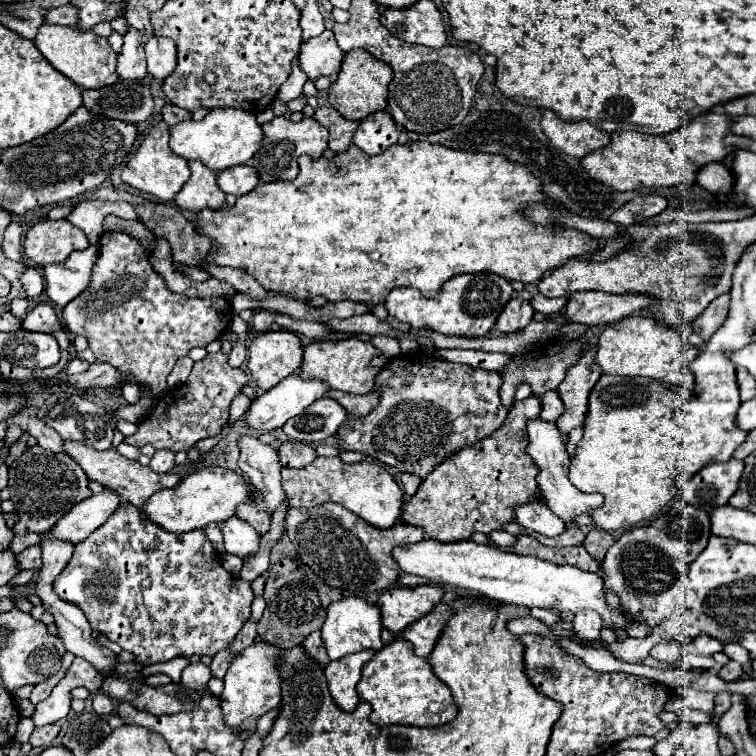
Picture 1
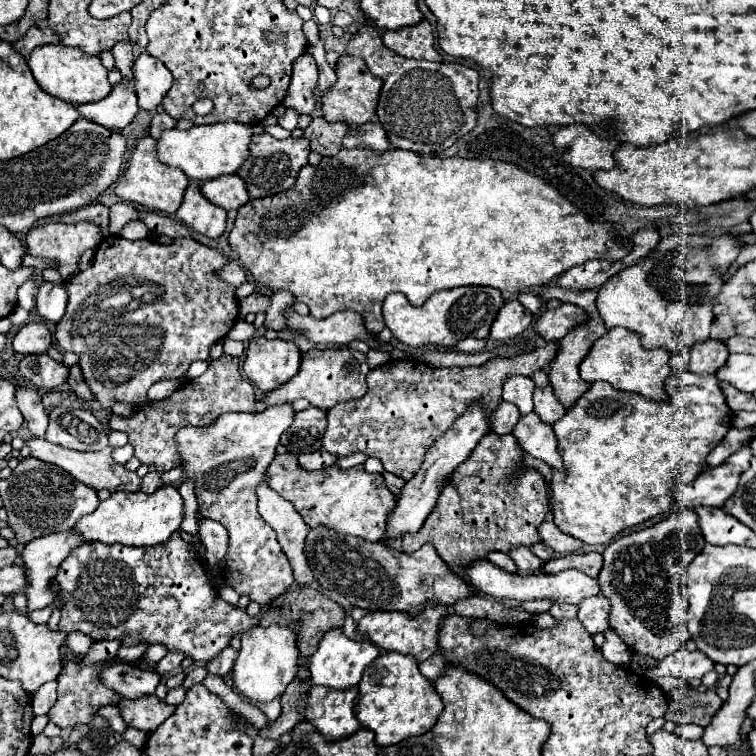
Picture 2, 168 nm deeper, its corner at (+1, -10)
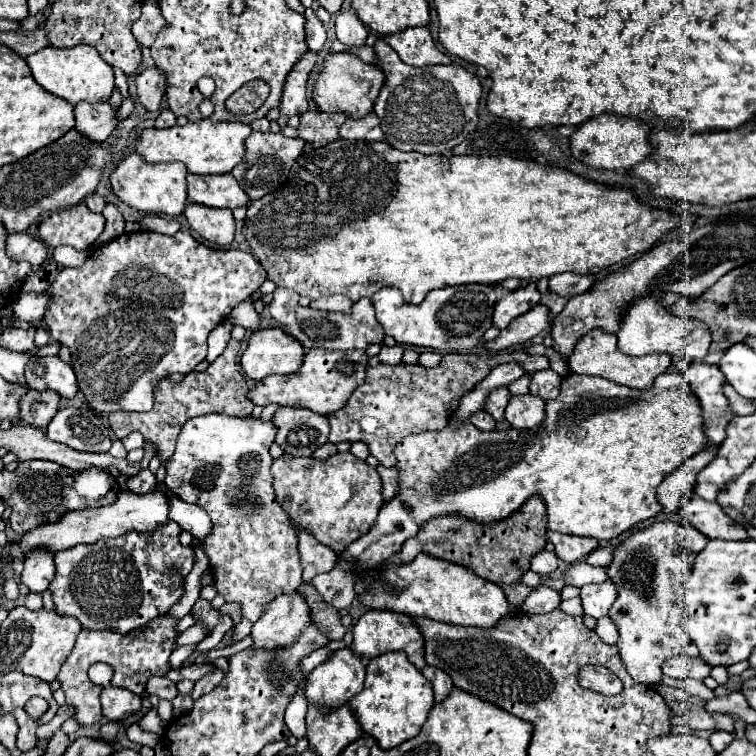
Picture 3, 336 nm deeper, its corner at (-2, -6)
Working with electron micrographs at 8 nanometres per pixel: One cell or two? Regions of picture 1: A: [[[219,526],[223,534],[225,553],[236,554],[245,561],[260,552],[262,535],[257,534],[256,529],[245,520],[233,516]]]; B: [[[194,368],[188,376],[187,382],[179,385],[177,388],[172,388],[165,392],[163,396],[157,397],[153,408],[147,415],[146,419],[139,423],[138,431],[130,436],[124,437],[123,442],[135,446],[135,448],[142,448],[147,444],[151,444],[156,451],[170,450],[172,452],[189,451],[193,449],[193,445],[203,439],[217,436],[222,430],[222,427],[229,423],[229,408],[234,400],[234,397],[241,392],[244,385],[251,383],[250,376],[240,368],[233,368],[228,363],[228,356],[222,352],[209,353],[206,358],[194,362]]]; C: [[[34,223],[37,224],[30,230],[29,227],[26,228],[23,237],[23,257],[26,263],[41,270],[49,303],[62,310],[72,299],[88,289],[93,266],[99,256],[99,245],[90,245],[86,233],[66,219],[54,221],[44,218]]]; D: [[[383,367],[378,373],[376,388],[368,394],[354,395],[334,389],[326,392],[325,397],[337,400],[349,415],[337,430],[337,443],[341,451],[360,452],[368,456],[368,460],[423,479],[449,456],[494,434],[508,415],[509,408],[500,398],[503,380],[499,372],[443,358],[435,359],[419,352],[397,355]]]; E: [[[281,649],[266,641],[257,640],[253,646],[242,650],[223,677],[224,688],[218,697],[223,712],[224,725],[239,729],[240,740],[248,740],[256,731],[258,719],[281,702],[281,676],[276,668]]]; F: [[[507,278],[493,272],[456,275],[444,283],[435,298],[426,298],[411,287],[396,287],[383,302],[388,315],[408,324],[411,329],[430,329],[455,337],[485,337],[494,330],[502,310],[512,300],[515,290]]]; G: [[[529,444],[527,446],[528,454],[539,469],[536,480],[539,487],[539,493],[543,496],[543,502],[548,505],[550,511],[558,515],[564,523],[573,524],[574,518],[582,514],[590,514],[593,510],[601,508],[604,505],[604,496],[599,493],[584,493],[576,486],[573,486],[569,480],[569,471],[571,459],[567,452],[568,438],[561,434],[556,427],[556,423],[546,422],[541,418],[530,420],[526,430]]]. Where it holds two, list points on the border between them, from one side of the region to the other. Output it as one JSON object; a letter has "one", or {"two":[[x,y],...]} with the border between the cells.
{"A":"one","B":"one","C":{"two":[[89,244],[84,249],[72,251],[62,261],[49,263],[41,271]]},"D":{"two":[[376,388],[378,386],[380,388],[378,403],[362,417],[349,415]]},"E":"one","F":"one","G":"one"}

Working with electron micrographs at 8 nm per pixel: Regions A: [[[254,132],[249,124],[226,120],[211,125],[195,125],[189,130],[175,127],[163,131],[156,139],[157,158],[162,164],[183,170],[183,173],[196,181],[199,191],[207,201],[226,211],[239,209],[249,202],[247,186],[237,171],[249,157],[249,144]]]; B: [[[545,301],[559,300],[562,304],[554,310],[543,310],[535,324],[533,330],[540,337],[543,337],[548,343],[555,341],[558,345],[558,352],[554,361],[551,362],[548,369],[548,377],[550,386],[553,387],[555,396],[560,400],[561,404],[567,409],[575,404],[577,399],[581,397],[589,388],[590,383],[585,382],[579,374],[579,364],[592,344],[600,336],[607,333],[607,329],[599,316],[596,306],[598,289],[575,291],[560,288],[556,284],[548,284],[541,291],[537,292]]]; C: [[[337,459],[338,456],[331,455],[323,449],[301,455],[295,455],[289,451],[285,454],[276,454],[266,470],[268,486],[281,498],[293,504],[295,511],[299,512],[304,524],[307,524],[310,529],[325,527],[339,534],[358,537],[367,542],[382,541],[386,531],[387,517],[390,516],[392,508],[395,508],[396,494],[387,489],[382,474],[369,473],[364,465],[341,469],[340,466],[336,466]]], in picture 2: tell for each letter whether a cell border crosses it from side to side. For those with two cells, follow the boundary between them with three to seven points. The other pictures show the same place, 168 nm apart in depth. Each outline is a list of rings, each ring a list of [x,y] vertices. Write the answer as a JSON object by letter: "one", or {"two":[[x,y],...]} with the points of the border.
{"A":{"two":[[236,173],[220,175],[198,183]]},"B":{"two":[[562,303],[574,303],[583,311],[586,319],[575,325],[555,342]]},"C":{"two":[[298,455],[297,460],[305,469],[313,470],[335,465]]}}

